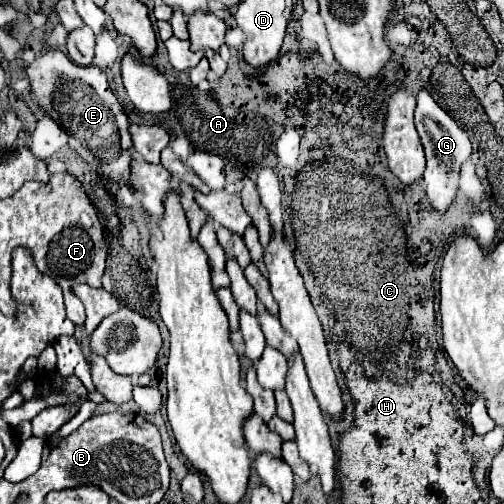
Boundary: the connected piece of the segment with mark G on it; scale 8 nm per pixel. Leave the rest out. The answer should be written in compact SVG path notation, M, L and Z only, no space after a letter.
M420 89L416 95L416 111L414 123L426 153L426 171L424 171L424 185L426 197L430 199L432 207L438 211L446 211L456 197L458 191L458 173L466 159L472 155L472 145L468 135L458 127L458 123L432 99L426 89Z

